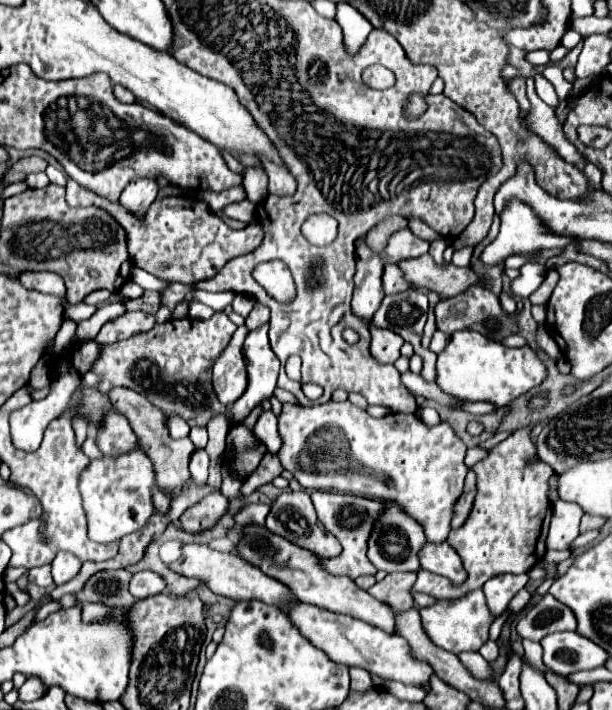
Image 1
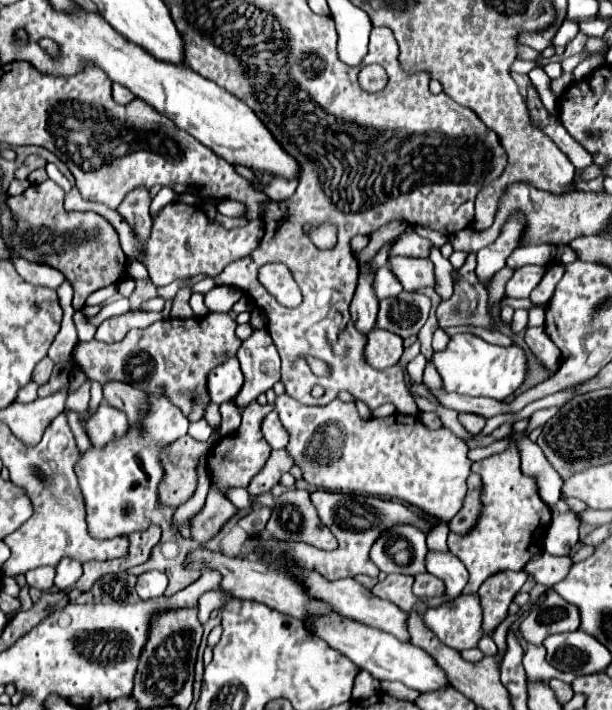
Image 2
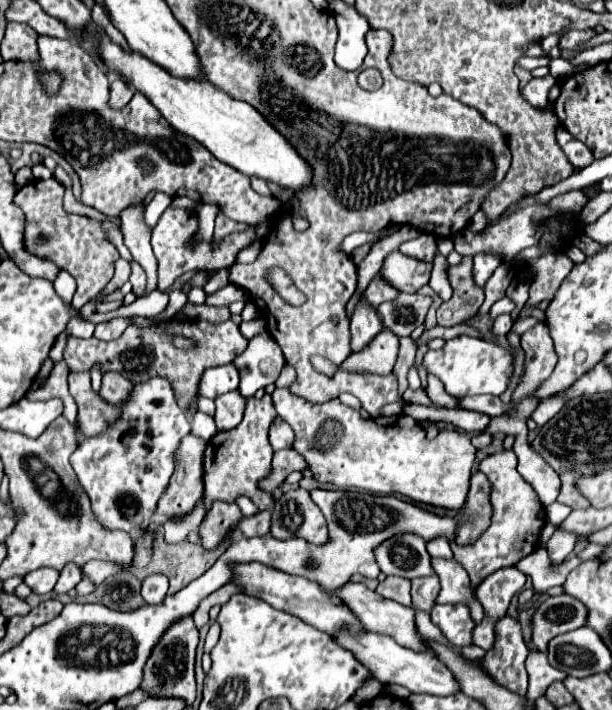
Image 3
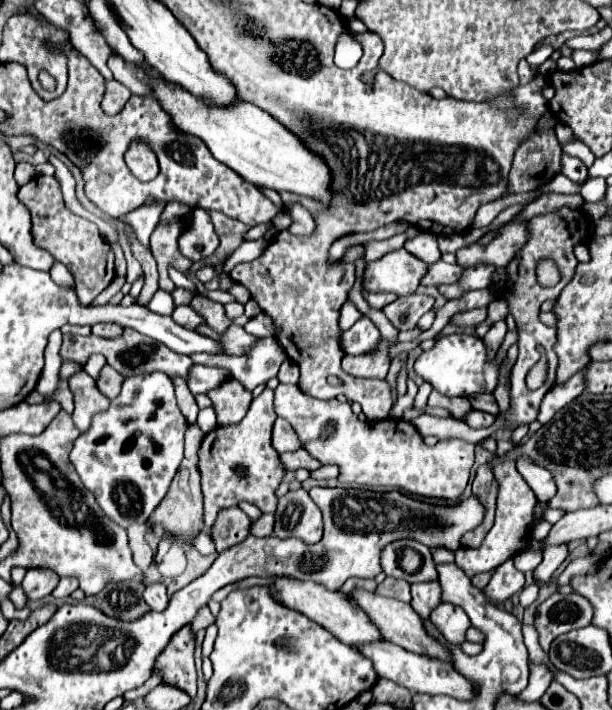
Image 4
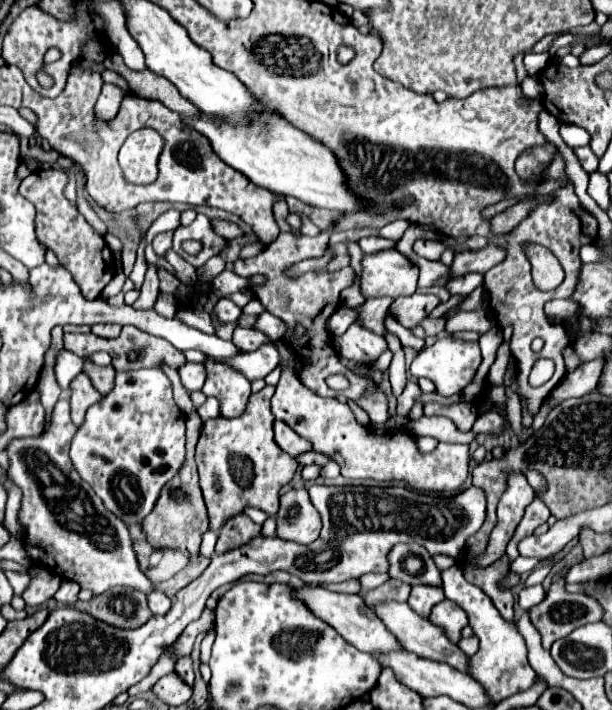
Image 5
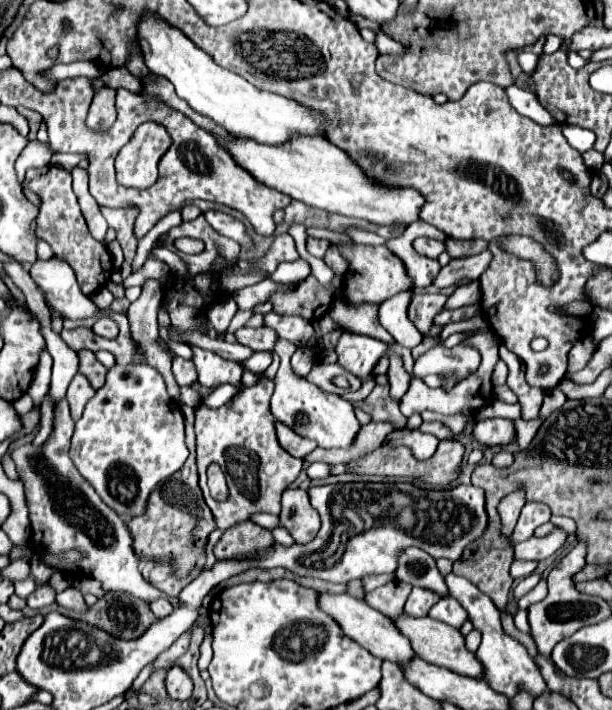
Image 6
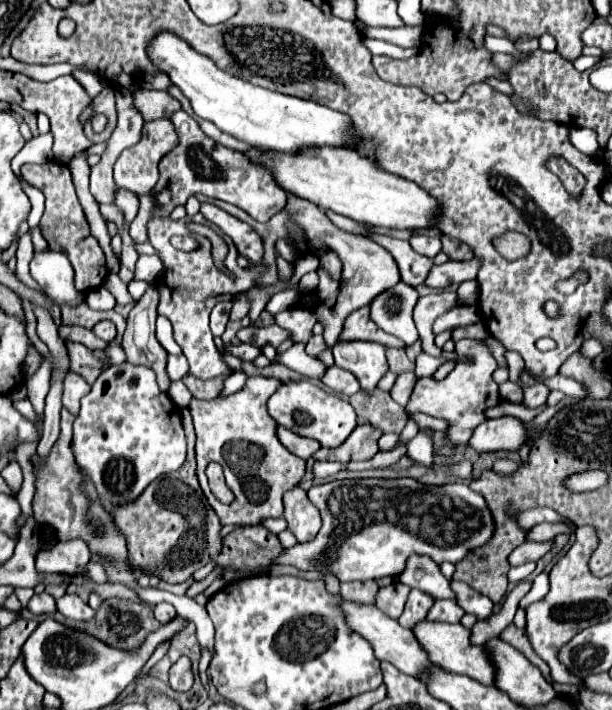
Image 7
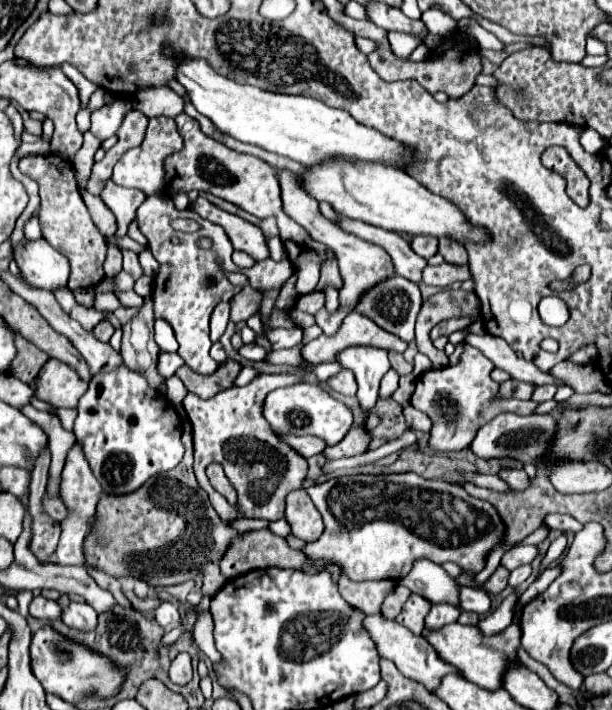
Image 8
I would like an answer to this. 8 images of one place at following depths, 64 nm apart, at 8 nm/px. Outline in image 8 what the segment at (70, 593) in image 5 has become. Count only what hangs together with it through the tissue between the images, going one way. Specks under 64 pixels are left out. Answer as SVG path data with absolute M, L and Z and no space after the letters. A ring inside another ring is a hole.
M70 602L62 612L62 622L80 632L92 632L98 626L98 614L84 602Z

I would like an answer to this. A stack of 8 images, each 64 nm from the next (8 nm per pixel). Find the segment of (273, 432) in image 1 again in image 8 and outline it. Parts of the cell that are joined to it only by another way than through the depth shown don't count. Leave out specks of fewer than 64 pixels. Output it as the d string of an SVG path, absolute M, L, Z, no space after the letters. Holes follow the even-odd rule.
M286 436L282 440L288 442L288 444L292 444L292 448L296 448L304 458L310 458L314 454L320 454L326 448L324 440L320 440L316 436L300 436L300 438L298 436Z

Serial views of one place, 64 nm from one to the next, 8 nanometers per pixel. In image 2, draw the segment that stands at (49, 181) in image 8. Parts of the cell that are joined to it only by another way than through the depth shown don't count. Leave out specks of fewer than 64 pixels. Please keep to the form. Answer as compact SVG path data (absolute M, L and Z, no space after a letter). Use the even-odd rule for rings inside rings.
M46 180L42 184L28 186L22 194L8 198L8 206L16 212L18 228L14 236L14 250L26 260L48 264L60 270L74 286L74 308L84 308L86 298L120 280L120 272L126 266L126 256L120 248L116 230L94 212L68 212L64 208L64 190Z

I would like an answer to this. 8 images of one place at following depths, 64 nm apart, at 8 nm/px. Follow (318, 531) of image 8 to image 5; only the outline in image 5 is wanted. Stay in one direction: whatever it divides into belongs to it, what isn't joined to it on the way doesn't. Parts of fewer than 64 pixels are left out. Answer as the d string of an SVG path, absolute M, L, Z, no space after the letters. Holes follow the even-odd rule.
M290 490L280 498L280 510L276 514L278 536L298 544L310 544L318 538L322 522L318 510L308 498L308 490Z

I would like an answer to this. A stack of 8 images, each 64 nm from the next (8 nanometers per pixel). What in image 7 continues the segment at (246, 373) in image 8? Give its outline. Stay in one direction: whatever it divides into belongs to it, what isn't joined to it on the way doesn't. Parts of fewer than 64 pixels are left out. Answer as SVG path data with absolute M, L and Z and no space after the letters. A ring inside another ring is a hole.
M234 372L232 376L228 376L226 380L224 380L224 390L222 390L222 394L230 394L230 392L236 392L236 390L240 390L244 384L246 384L246 372Z

